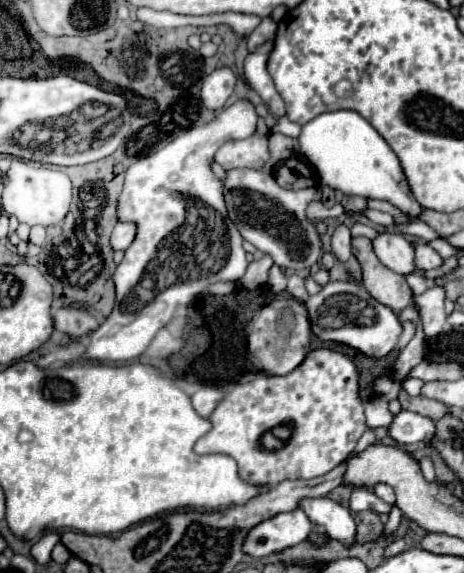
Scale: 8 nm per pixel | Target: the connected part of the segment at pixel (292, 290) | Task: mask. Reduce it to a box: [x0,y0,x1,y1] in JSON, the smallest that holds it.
[286,275,308,301]

